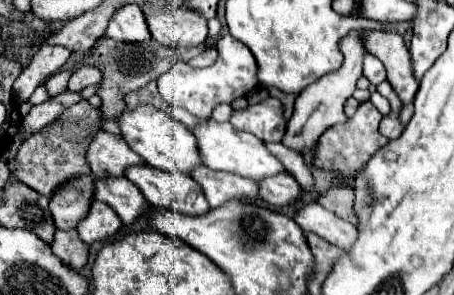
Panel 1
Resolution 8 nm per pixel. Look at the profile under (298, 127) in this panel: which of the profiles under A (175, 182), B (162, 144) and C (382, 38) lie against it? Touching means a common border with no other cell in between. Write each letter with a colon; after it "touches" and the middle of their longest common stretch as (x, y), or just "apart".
A: apart
B: apart
C: touches (363, 43)

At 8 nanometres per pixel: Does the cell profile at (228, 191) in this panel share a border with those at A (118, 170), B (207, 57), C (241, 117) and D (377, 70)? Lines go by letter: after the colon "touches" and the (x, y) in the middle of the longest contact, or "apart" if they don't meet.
A: apart
B: apart
C: apart
D: apart

